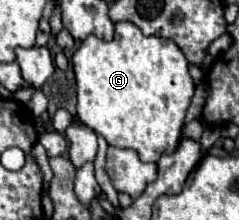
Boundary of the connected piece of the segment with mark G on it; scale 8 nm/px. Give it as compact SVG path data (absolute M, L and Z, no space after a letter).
M118 22L110 42L88 36L72 56L78 94L78 118L114 148L138 152L142 162L172 154L194 96L194 82L182 50L158 36L144 36L132 22Z

